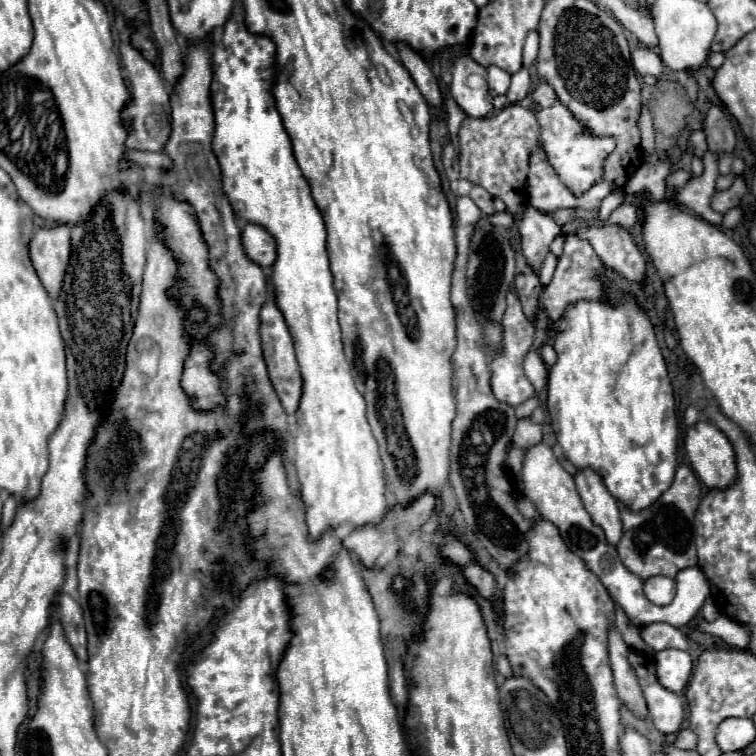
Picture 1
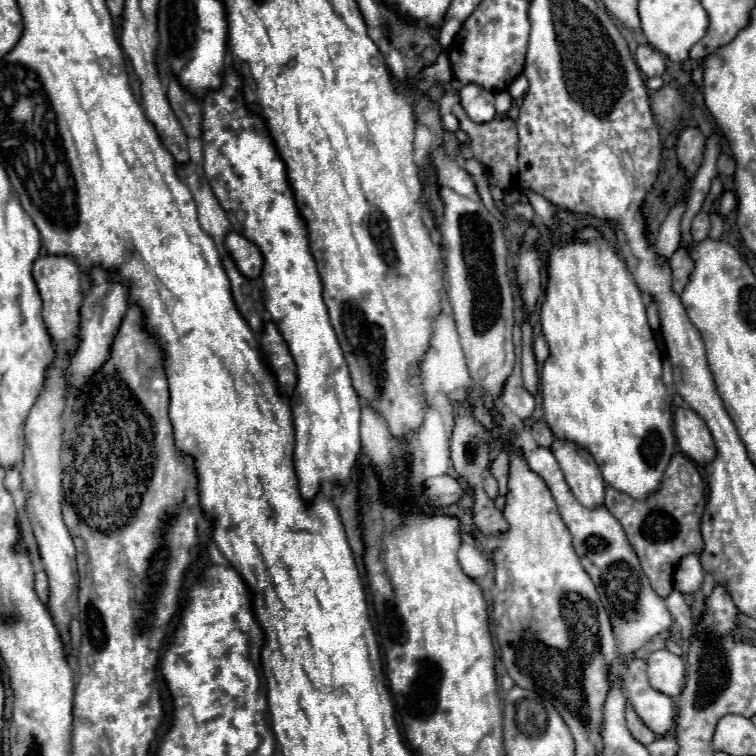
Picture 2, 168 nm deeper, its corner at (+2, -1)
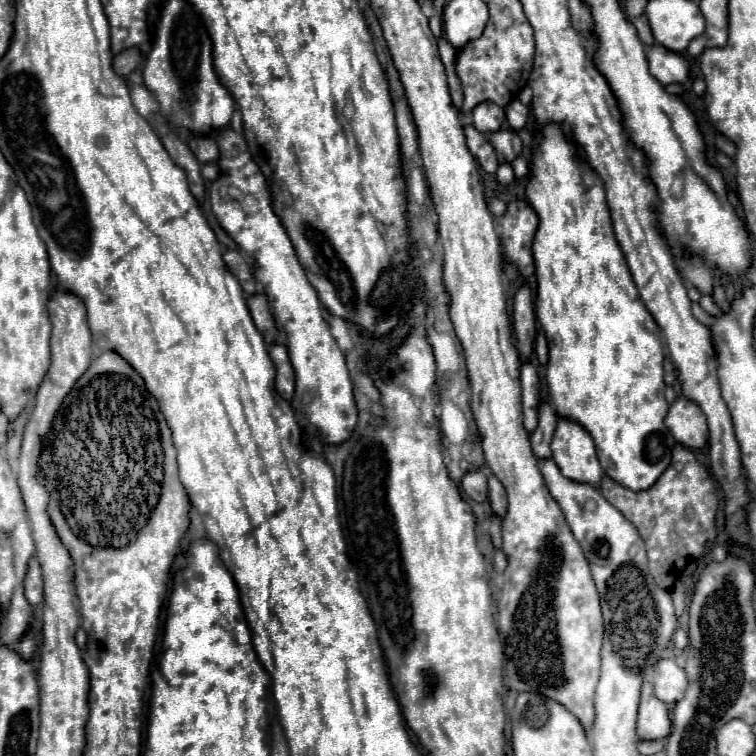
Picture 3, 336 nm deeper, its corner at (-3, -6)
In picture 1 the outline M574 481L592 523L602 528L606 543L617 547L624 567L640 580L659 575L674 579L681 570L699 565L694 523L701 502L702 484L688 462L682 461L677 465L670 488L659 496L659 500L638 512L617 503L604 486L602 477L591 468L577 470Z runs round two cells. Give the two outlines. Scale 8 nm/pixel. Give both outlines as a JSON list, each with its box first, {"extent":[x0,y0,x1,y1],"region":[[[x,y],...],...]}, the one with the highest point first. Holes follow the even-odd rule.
[{"extent":[617,461,702,581],"region":[[[682,461],[676,467],[670,488],[654,504],[633,512],[619,503],[623,533],[617,551],[629,572],[643,581],[659,575],[674,579],[681,570],[699,565],[694,523],[702,497],[701,486],[688,462]]]},{"extent":[574,468,623,547],"region":[[[585,468],[577,470],[574,481],[592,523],[602,528],[609,546],[618,547],[623,533],[619,503],[604,486],[602,477],[591,468]]]}]

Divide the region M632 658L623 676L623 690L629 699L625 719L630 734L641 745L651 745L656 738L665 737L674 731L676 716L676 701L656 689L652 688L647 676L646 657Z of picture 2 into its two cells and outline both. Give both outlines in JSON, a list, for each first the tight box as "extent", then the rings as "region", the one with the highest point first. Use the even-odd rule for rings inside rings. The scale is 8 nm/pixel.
[{"extent":[623,657,676,737],"region":[[[646,657],[632,658],[623,676],[623,690],[636,715],[648,729],[659,737],[674,731],[676,701],[652,688],[647,676]]]},{"extent":[625,704,657,745],"region":[[[631,704],[627,705],[625,719],[630,734],[636,741],[640,742],[641,745],[651,745],[654,740],[656,740],[657,735],[640,721]]]}]

